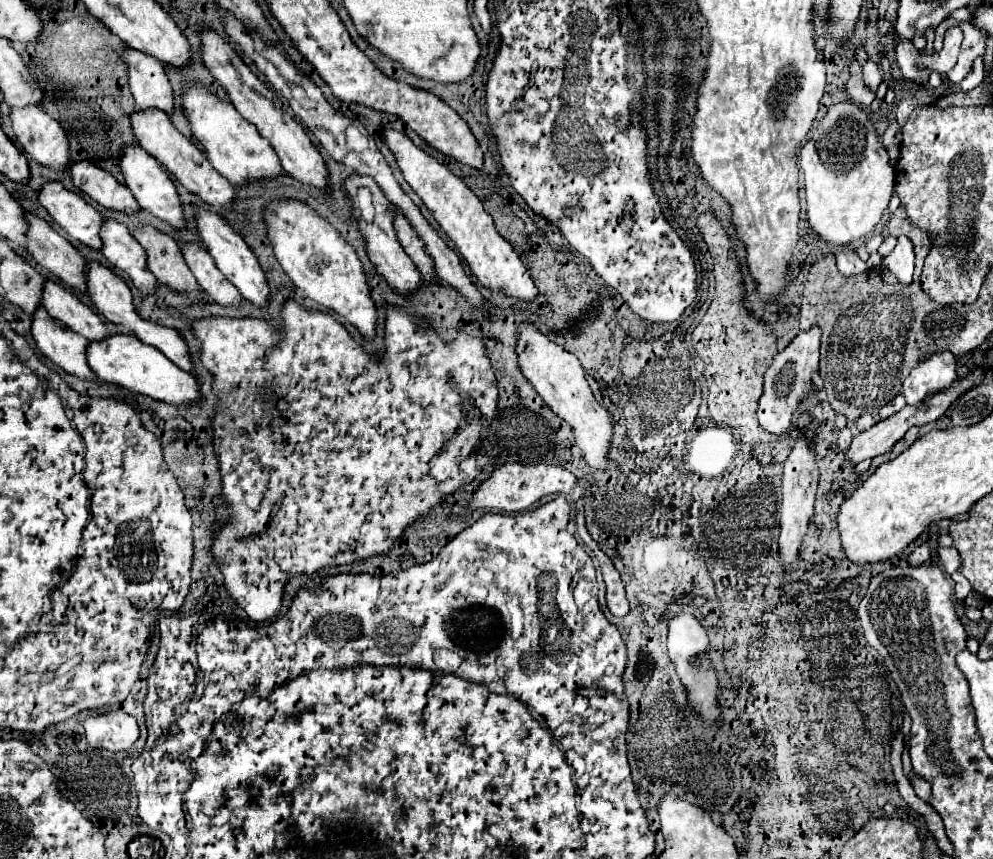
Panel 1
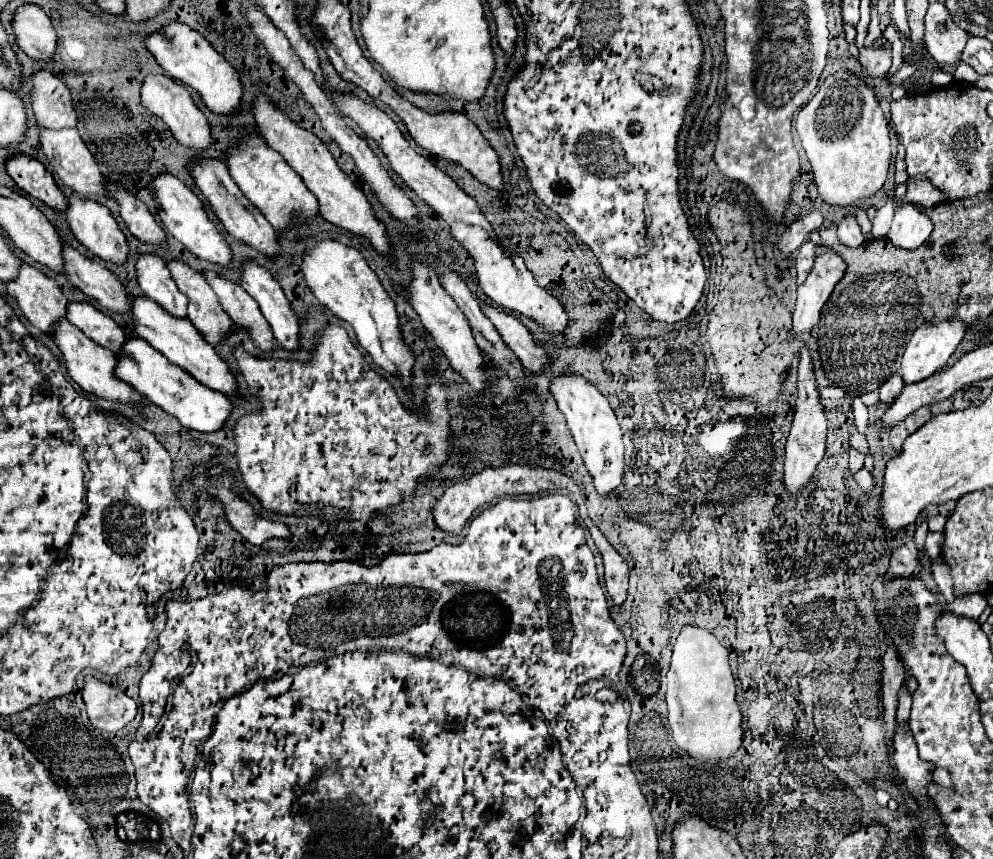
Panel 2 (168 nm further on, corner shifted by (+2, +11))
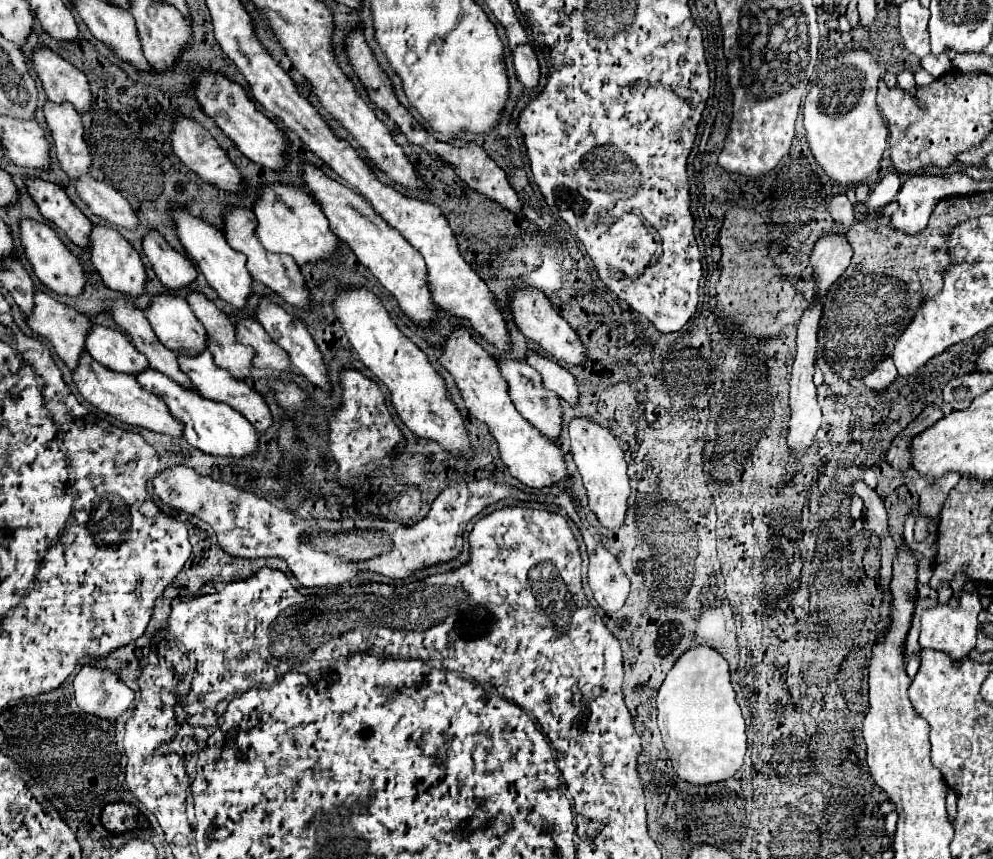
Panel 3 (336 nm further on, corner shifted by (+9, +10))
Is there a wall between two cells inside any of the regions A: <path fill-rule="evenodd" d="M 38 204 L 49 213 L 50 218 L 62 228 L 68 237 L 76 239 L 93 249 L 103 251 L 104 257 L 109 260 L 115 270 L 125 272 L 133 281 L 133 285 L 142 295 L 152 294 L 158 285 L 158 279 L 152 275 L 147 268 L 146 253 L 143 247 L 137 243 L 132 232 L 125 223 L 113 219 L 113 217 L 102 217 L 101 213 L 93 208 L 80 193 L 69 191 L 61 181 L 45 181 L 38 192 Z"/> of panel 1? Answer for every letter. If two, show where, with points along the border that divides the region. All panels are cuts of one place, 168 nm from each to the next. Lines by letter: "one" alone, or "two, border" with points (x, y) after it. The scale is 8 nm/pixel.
A: two, border (102, 217), (98, 232), (102, 249)

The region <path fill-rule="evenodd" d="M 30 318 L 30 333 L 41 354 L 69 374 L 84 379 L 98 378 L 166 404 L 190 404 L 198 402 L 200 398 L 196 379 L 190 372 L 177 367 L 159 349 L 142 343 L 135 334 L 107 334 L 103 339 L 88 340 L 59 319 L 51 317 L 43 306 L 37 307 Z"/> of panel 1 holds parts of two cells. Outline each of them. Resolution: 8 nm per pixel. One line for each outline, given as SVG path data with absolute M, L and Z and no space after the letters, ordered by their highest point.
M39 306L30 316L32 319L30 333L41 354L62 370L84 379L96 380L90 371L84 349L88 339L75 333L47 313L45 307Z
M107 334L103 339L88 340L84 354L90 371L93 371L99 380L114 383L166 404L190 404L198 402L200 398L196 379L190 372L177 367L171 359L160 353L159 349L142 343L135 334Z

